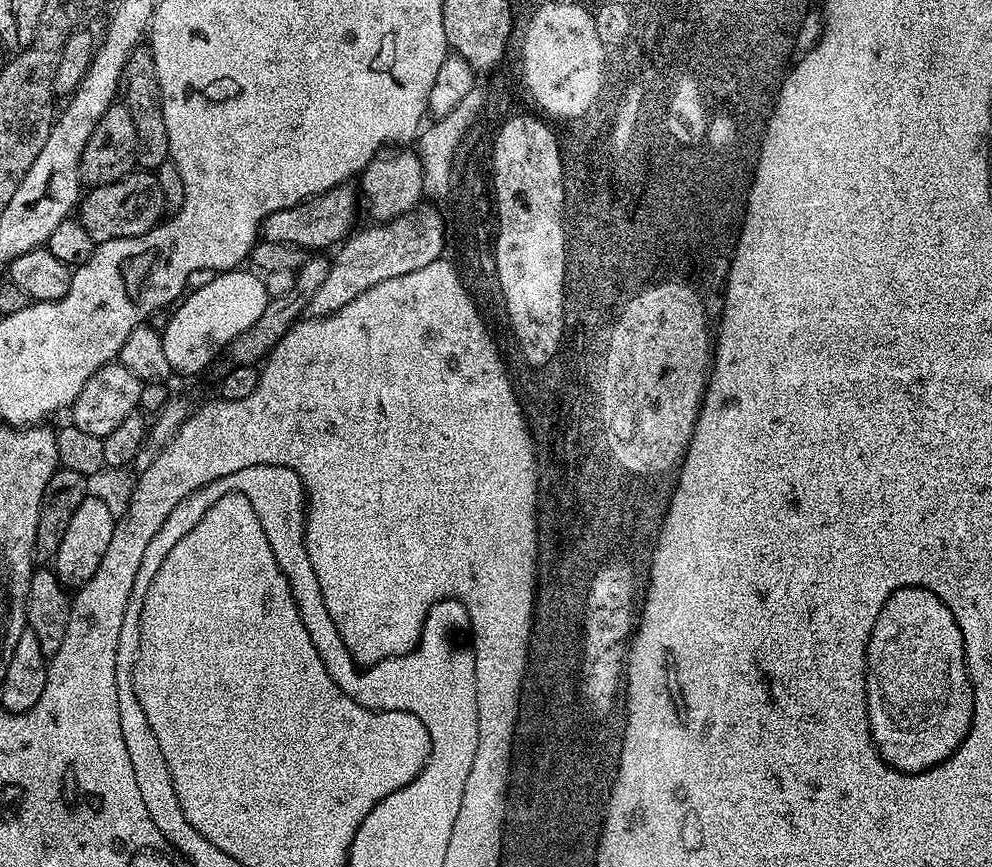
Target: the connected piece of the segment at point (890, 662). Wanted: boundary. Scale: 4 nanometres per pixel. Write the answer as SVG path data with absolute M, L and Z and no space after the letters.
M916 584L914 590L910 592L900 592L898 596L894 596L890 600L890 604L886 606L884 614L880 616L880 622L876 626L874 638L870 642L870 692L866 692L866 712L870 712L872 716L872 724L874 724L874 732L878 736L878 740L884 744L882 748L886 750L886 746L892 746L896 750L888 750L888 756L892 758L892 762L896 762L902 768L922 768L928 766L940 758L944 758L950 750L960 750L964 747L964 732L970 720L970 708L976 702L976 680L972 680L972 660L968 660L968 636L964 636L964 628L960 628L960 620L956 620L956 614L952 612L952 608L926 584Z

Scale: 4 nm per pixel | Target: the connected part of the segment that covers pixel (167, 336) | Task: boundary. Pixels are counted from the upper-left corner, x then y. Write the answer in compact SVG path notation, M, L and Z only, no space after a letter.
M233 270L213 275L211 278L205 279L208 281L201 288L194 289L195 287L193 287L175 305L174 311L176 313L169 318L168 325L162 328L164 338L162 350L166 350L166 362L170 362L173 373L179 374L181 372L184 376L198 375L203 368L211 366L212 359L223 348L225 351L231 345L232 341L237 340L246 330L250 330L250 326L254 326L254 322L258 322L258 318L262 318L262 314L269 302L266 286L263 279L255 271L244 271Z

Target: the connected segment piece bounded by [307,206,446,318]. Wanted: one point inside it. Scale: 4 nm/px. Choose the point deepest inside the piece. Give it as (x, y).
(389, 249)

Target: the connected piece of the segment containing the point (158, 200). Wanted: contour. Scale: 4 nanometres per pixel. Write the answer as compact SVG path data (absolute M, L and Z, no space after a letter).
M134 170L118 182L92 188L81 197L78 205L79 222L86 227L97 244L110 244L113 240L139 239L156 227L165 212L164 195L162 188L158 186L155 173L143 170Z

